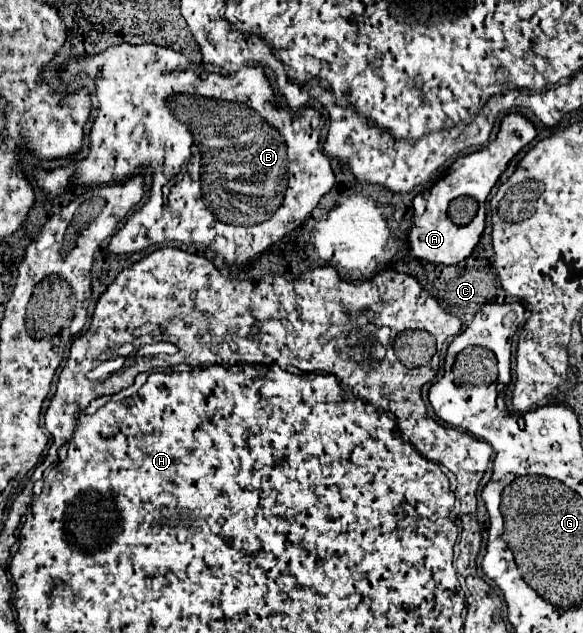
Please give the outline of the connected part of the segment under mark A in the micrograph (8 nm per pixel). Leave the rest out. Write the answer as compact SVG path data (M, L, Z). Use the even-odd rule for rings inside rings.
M509 113L503 121L501 121L501 131L497 133L497 139L483 147L481 151L475 151L471 155L463 155L459 157L447 171L447 175L439 181L435 181L433 185L425 187L415 199L413 199L413 207L415 207L415 217L413 217L413 229L409 231L409 245L411 245L411 253L417 259L429 261L429 263L443 263L443 265L453 265L453 263L461 263L463 259L467 259L473 251L473 247L479 243L481 233L485 231L485 201L493 189L493 185L499 181L499 177L503 175L503 171L507 169L509 161L523 149L527 147L533 139L537 137L537 129L535 125L523 117L521 113ZM461 195L471 195L479 201L481 209L475 215L475 219L469 225L455 225L449 215L449 203L455 197Z

